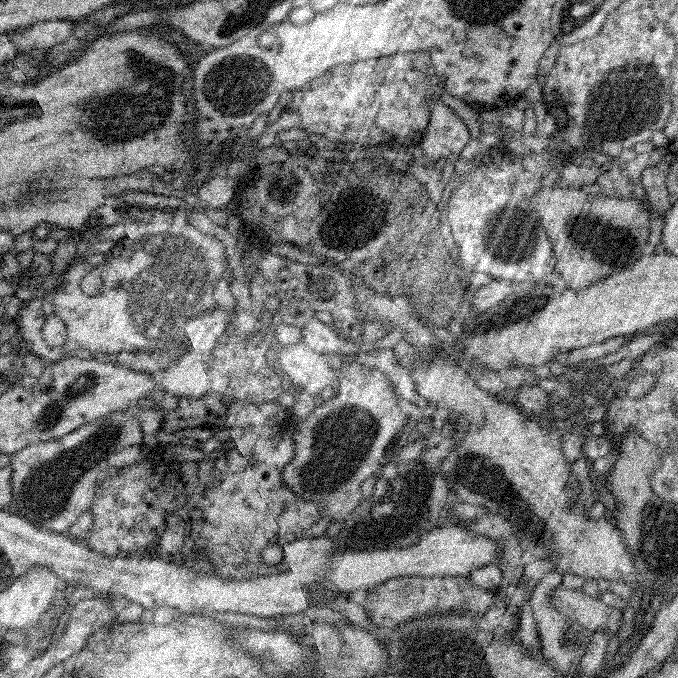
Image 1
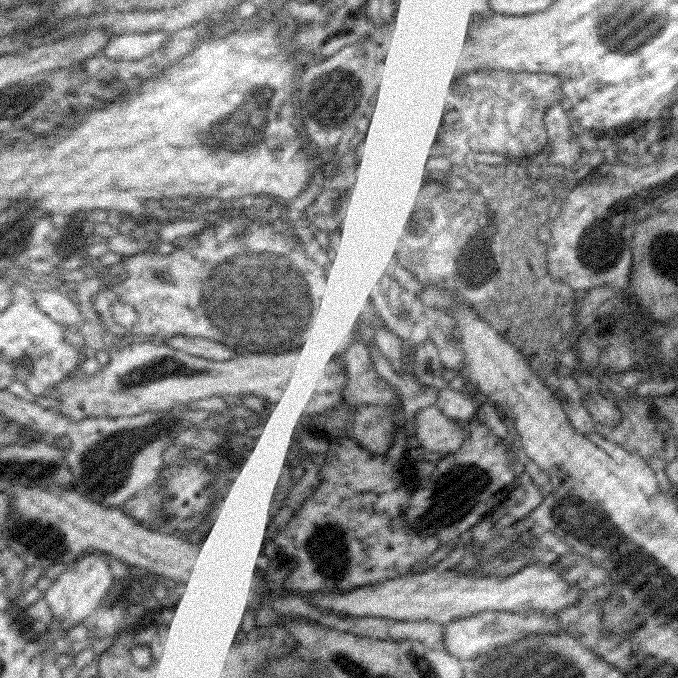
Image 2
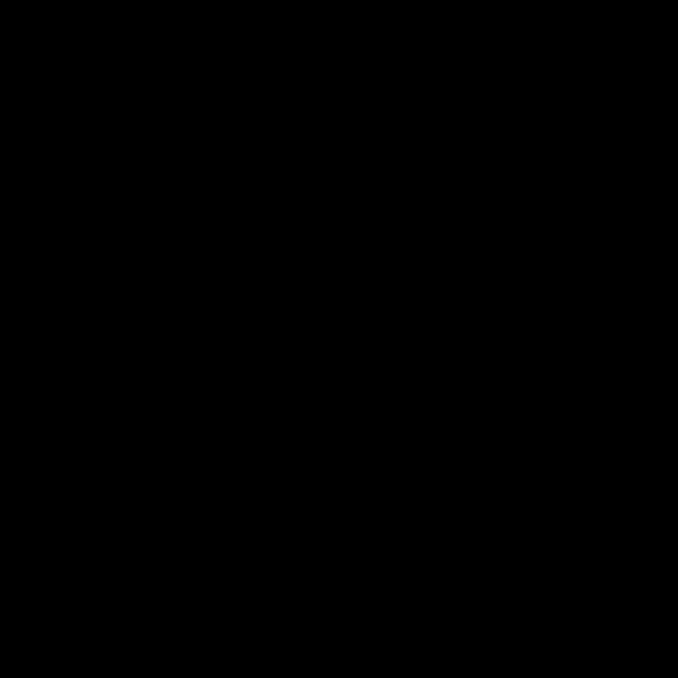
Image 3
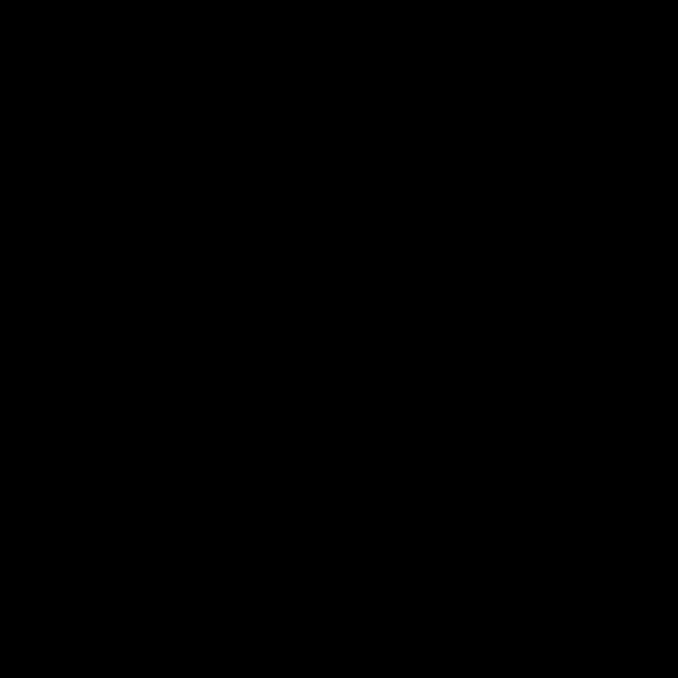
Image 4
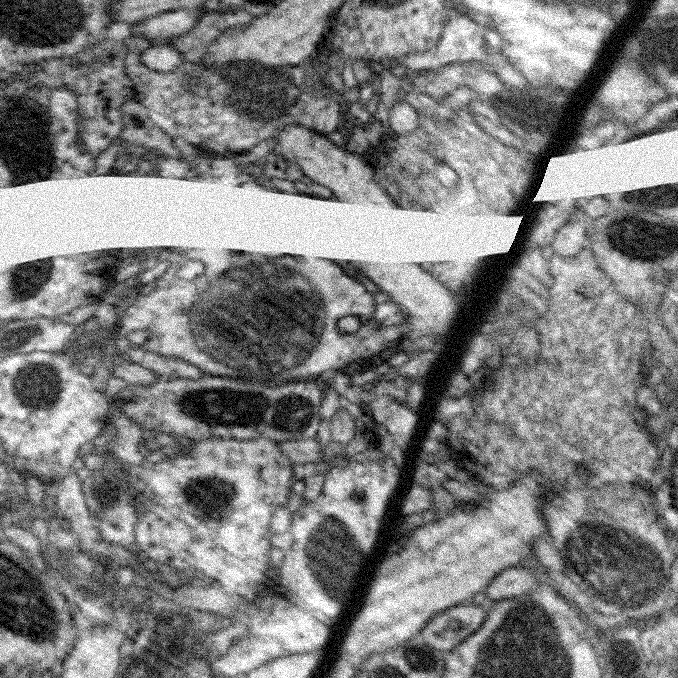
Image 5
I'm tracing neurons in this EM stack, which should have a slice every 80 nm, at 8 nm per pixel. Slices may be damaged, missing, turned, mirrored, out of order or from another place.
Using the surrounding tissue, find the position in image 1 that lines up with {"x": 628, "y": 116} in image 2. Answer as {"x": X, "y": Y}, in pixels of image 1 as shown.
{"x": 501, "y": 86}

